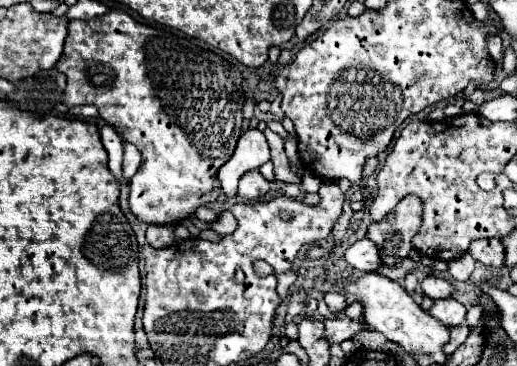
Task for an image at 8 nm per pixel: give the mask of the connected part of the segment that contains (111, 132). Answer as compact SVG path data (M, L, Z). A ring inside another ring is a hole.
M105 125L101 129L101 141L109 153L109 169L115 177L121 177L121 159L123 159L123 141L117 135L115 129L111 129L111 125Z

